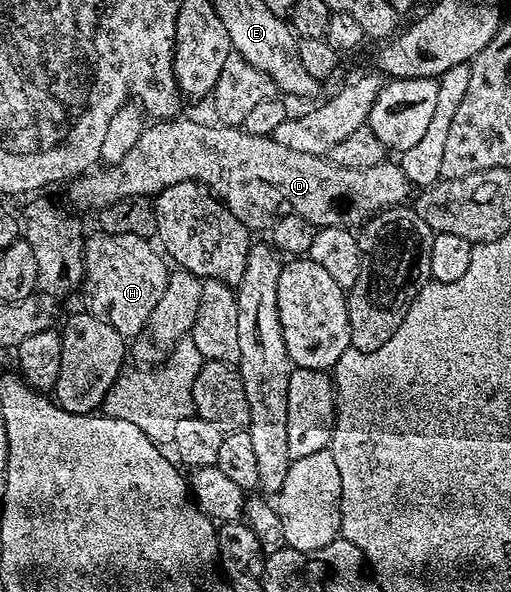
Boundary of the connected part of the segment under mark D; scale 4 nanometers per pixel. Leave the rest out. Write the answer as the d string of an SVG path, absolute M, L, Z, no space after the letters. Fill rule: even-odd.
M158 119L147 124L140 139L128 153L115 165L95 168L85 175L73 178L69 182L70 197L82 209L101 211L107 205L129 197L153 198L160 191L172 187L172 183L199 181L206 186L218 200L224 202L228 211L240 219L246 228L257 231L273 226L280 217L295 213L308 219L315 227L335 225L341 229L353 230L361 227L385 209L397 209L407 204L406 196L412 192L408 175L404 175L401 164L387 159L376 163L376 167L364 167L364 171L352 171L348 167L335 165L326 157L304 155L300 151L292 151L281 143L276 143L273 136L262 137L261 132L248 133L241 127L213 123L201 125L198 121L182 121L183 119Z

